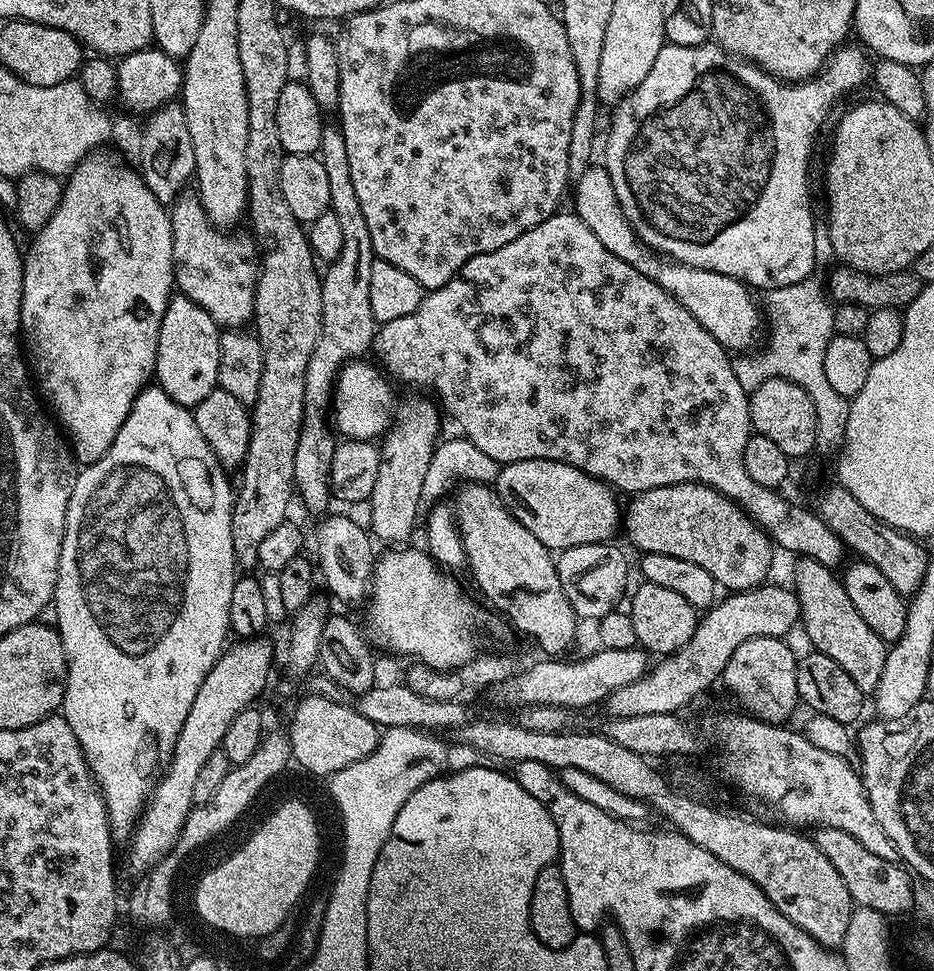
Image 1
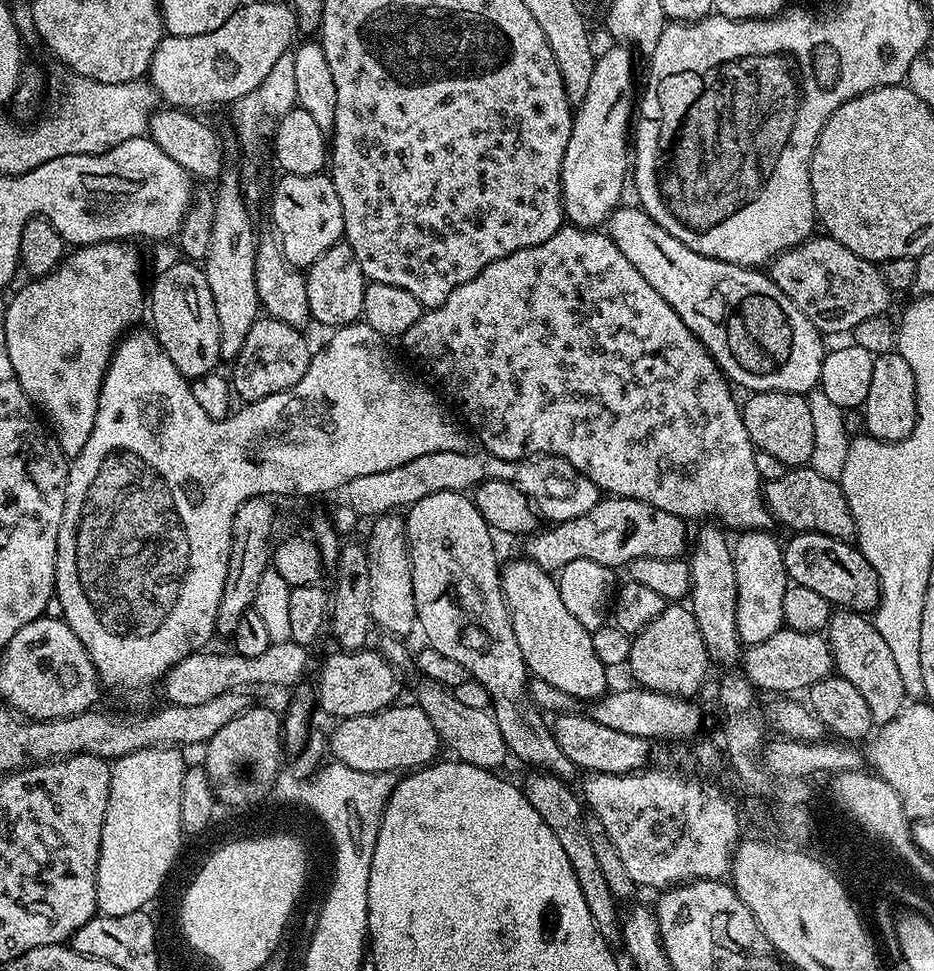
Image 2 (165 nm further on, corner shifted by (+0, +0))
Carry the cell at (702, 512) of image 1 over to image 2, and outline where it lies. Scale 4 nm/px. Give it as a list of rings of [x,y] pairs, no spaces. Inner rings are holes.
[[[625,496],[601,498],[594,510],[578,514],[578,518],[553,523],[545,532],[540,530],[529,535],[523,541],[523,555],[549,574],[565,568],[578,558],[590,558],[590,562],[602,562],[602,566],[620,570],[634,558],[683,557],[690,544],[687,527],[689,525],[683,516],[658,510],[653,504]]]

